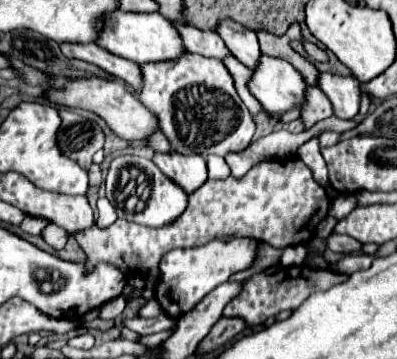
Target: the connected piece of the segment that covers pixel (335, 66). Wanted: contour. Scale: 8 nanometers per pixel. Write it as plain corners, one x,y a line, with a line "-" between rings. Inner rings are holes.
329,54
329,62
327,64
321,64
321,62
315,62
315,66
317,66
317,70
319,72
335,72
335,74
345,74
345,76
349,76
351,72
349,72
349,68
345,68
333,54

